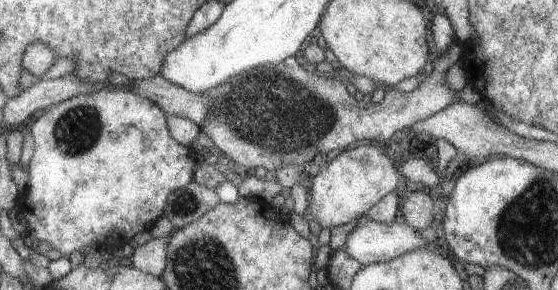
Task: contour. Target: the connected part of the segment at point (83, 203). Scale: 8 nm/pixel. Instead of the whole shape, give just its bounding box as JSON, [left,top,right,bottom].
[17,87,191,256]

